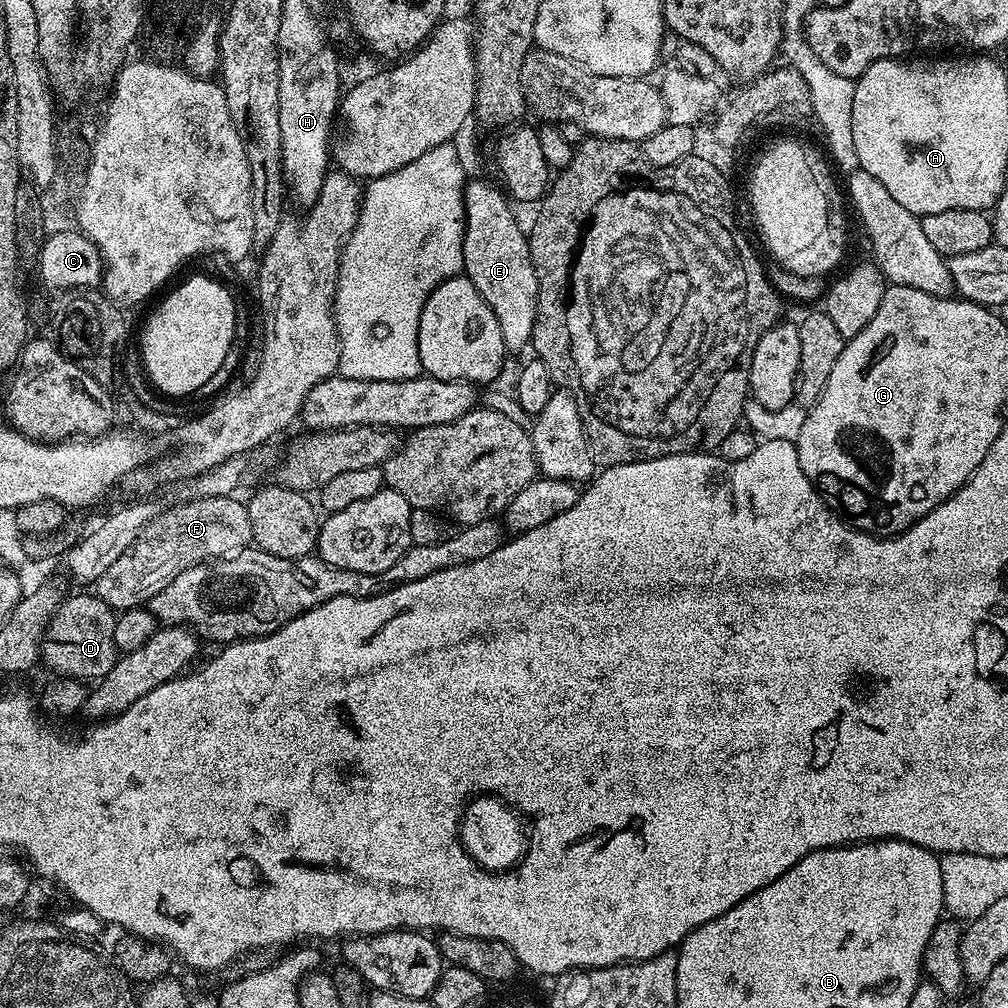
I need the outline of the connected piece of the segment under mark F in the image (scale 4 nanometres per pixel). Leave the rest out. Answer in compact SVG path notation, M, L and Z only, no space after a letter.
M235 495L219 496L218 498L198 498L197 500L186 500L183 502L176 502L176 505L165 507L160 515L154 517L144 531L140 533L140 537L134 542L134 546L130 550L126 550L126 554L122 554L122 558L118 558L118 562L114 562L114 566L110 566L110 570L106 570L106 574L102 574L102 578L98 578L94 585L95 595L102 598L102 602L106 602L114 610L123 610L125 608L139 608L147 605L154 598L154 594L158 594L162 589L168 585L169 580L175 578L178 569L190 568L194 564L202 564L208 561L215 562L221 558L227 558L251 545L252 534L250 528L250 518L248 517L248 505L243 499L237 498Z

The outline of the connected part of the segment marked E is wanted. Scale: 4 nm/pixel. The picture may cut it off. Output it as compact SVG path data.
M469 179L464 186L463 275L482 294L486 306L498 318L502 342L509 353L527 349L532 342L538 306L538 278L532 265L529 237L520 229L509 197L484 180Z

